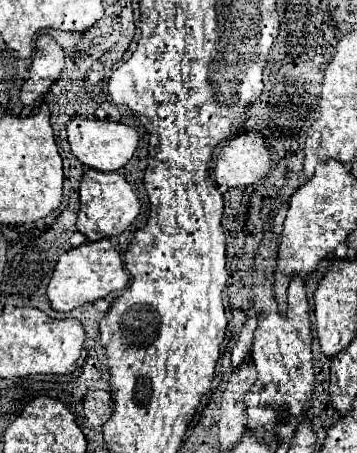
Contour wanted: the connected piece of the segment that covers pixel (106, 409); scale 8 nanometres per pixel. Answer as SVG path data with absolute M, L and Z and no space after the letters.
M92 390L86 394L84 398L84 416L90 424L94 426L102 426L114 410L114 402L110 392L106 390Z

